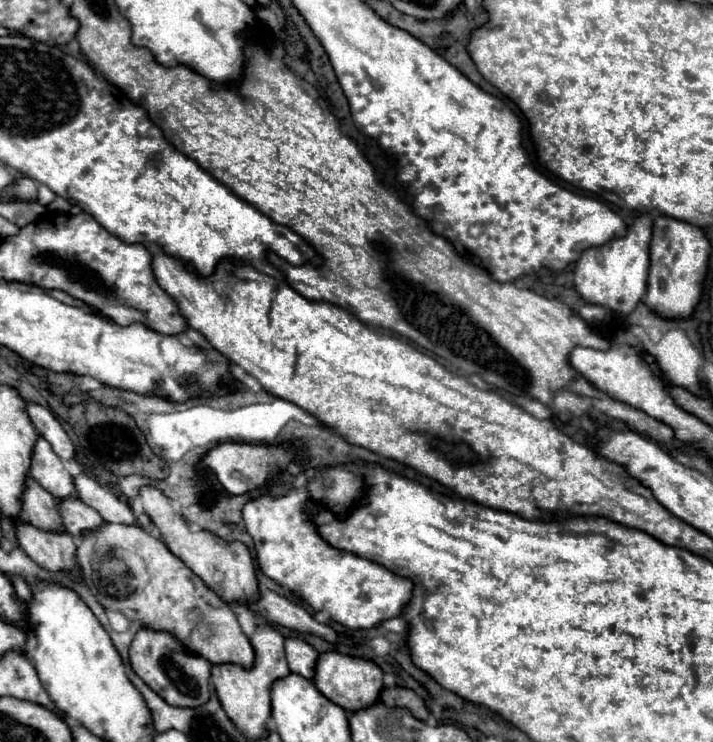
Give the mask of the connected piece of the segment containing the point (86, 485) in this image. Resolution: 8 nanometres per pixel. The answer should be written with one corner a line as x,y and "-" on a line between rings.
79,473
75,479
75,489
77,495
83,503
87,503
89,507
97,509
99,515
109,521
109,523
135,523
135,517
129,509
129,505
121,503
107,487
99,485
93,477
89,477
87,473

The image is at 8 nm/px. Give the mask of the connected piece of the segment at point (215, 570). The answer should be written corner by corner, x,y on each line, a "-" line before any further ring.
149,485
141,487
139,499
141,499
145,513
153,519
153,523
161,531
161,539
171,549
171,553
177,555
195,575
199,575
217,595
221,595
221,599
225,599
225,601
237,599
243,603
243,601
255,599
259,595
253,557
251,557
247,545
243,545
241,541
225,541
211,531
191,529
189,523
173,511
171,499
165,497
163,491
157,487
149,487

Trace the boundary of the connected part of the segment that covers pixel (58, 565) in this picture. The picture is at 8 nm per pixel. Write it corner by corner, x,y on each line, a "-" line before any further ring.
15,519
19,547
41,567
49,571
75,569
75,539
67,531
43,531
27,521

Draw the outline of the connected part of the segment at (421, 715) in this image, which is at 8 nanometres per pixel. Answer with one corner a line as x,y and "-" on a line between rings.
383,687
379,699
389,705
389,707
407,707
417,719
425,721
427,719
427,707
423,703
423,699
413,691
413,689
405,689
405,687

